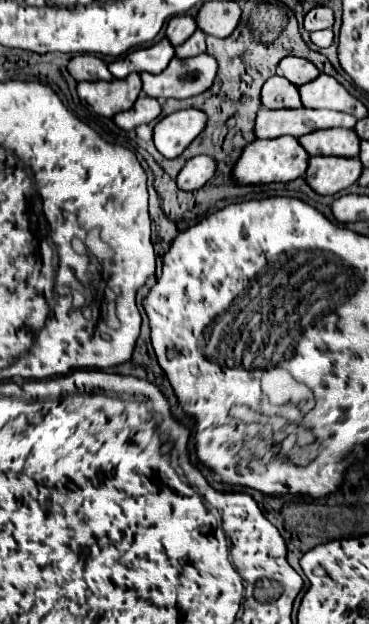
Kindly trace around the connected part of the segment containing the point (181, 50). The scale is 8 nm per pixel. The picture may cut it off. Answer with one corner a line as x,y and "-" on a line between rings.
196,30
184,44
176,46
176,56
190,58
190,56
196,56
204,50
206,50
206,34
202,30

